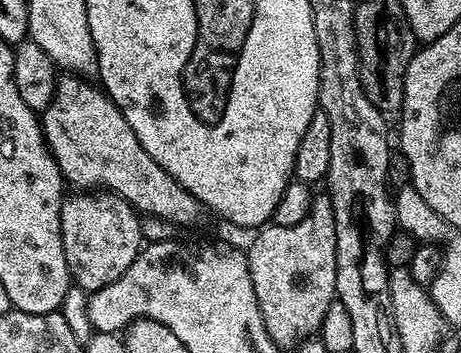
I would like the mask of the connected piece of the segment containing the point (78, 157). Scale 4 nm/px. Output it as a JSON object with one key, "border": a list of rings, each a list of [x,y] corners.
{"border":[[[72,72],[62,73],[51,104],[40,115],[45,143],[59,164],[62,179],[81,192],[118,194],[138,215],[159,218],[162,223],[169,225],[170,222],[173,226],[195,225],[203,215],[200,200],[147,156],[121,109],[104,89],[93,87],[89,82],[92,81]]]}

